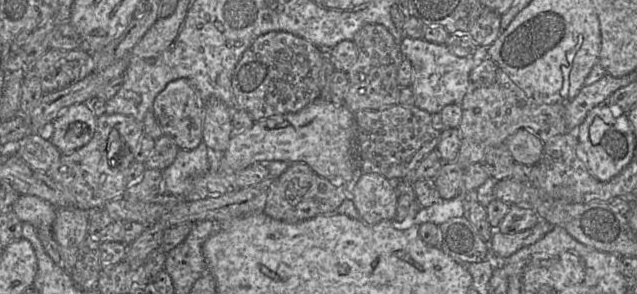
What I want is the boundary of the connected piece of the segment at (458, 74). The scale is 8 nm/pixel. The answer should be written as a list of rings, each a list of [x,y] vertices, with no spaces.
[[[402,38],[401,50],[413,68],[411,89],[414,105],[426,112],[440,113],[449,104],[460,104],[466,93],[472,88],[469,74],[475,65],[471,56],[459,57],[453,54],[445,44],[428,42],[425,39]]]

